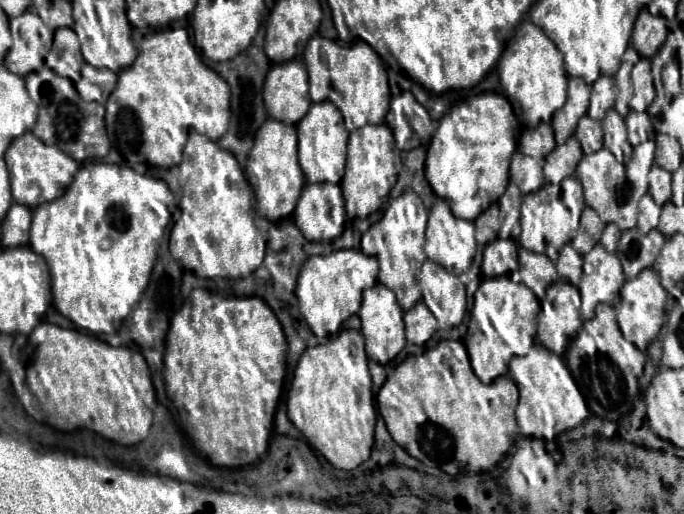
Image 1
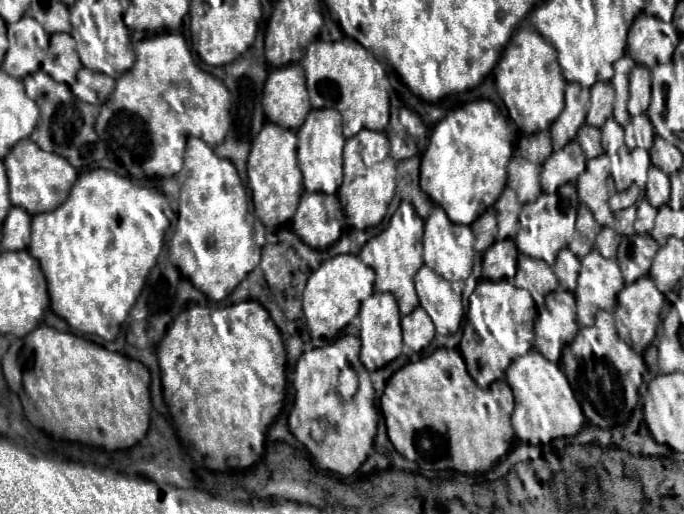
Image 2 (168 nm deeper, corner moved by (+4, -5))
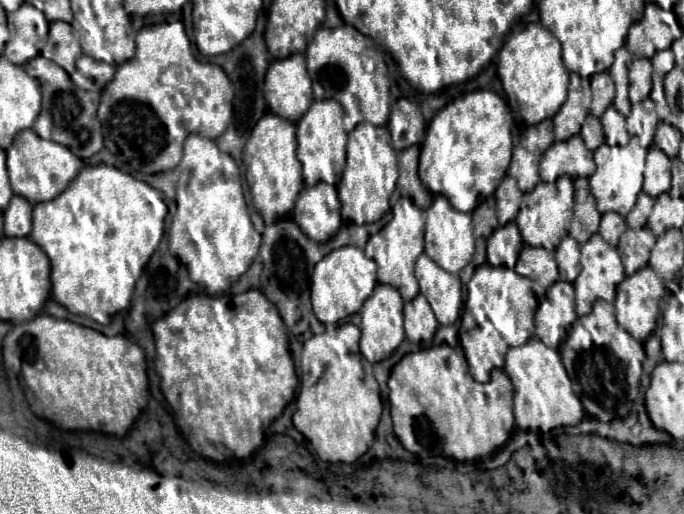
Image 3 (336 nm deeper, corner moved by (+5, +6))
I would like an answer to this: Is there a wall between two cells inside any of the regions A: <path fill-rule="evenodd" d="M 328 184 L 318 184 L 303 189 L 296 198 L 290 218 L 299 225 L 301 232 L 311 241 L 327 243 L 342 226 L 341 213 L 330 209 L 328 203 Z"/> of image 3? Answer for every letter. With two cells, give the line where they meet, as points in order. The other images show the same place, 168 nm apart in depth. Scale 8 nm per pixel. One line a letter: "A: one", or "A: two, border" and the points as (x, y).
A: one

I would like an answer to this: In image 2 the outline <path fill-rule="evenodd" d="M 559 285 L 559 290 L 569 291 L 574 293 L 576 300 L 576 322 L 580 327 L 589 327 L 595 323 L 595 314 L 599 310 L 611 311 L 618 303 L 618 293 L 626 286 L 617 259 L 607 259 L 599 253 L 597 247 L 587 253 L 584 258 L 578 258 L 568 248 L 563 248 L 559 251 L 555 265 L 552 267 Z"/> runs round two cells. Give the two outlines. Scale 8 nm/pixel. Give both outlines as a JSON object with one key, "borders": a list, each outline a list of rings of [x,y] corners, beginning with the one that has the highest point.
{"borders":[[[[569,247],[559,251],[555,265],[552,267],[557,276],[559,290],[574,293],[580,268],[580,258],[573,254]]],[[[597,247],[580,259],[580,272],[574,291],[576,300],[576,322],[580,327],[589,327],[595,323],[595,314],[599,310],[611,311],[618,303],[618,293],[626,286],[617,259],[607,259],[599,253]]]]}

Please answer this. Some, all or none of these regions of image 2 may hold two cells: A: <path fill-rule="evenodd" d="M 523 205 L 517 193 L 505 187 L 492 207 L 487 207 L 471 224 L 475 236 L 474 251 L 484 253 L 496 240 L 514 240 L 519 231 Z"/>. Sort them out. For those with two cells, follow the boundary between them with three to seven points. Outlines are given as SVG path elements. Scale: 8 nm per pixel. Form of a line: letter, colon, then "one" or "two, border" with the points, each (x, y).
A: two, border (493, 206), (496, 222), (498, 238)

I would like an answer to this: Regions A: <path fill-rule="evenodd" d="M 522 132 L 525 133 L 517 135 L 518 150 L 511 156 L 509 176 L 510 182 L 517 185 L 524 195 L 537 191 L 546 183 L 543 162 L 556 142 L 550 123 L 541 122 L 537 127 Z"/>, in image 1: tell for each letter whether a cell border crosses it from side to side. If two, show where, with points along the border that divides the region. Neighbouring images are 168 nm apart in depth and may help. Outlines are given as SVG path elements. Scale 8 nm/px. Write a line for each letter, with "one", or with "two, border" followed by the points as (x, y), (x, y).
A: two, border (517, 151), (532, 156), (542, 163)

